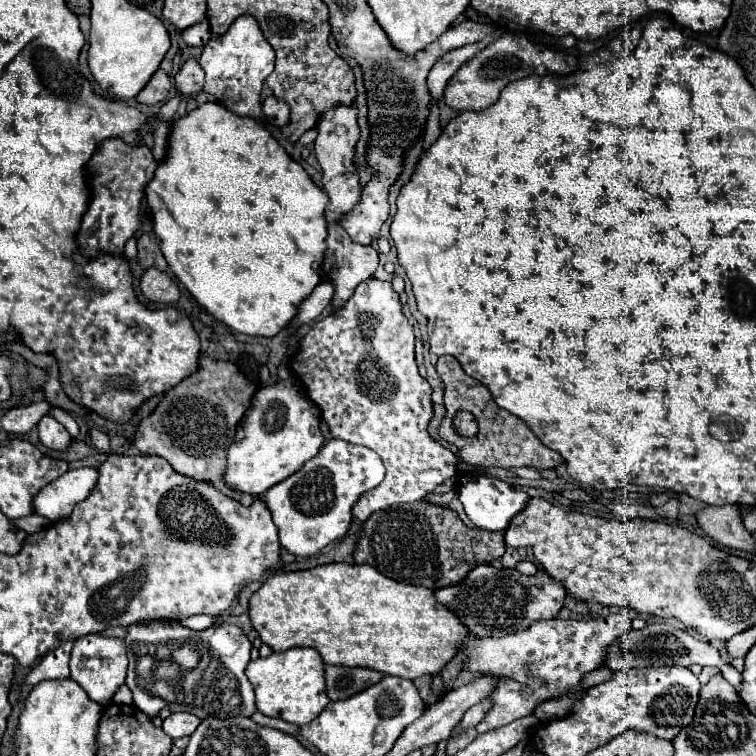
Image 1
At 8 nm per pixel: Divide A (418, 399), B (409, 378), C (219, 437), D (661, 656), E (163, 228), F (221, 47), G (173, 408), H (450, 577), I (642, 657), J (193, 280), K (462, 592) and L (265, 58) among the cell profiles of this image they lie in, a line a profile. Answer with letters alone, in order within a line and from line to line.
A B
C G
D I
E J
F L
H
K

